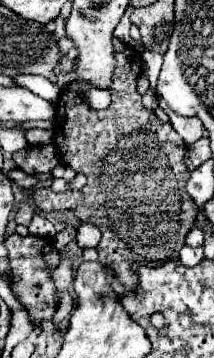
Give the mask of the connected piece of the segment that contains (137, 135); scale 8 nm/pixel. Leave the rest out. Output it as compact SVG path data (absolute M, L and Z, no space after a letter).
M113 37L113 47L115 47L117 63L113 71L113 81L109 85L109 93L113 99L111 105L103 111L91 109L85 99L85 89L91 85L81 79L73 79L65 87L57 103L57 117L55 117L57 151L67 167L87 177L87 185L81 191L67 191L67 193L53 193L51 189L35 189L33 199L41 211L73 209L81 221L97 225L101 229L101 241L97 245L99 263L111 267L117 275L117 281L127 291L133 291L137 289L139 283L139 275L133 269L133 265L153 267L179 259L179 251L185 245L185 237L195 227L197 205L193 205L193 199L185 191L185 183L189 179L189 169L183 163L183 155L187 149L185 141L171 127L171 123L163 123L153 111L141 105L141 95L137 93L137 77L141 75L141 53L125 45L117 37Z

